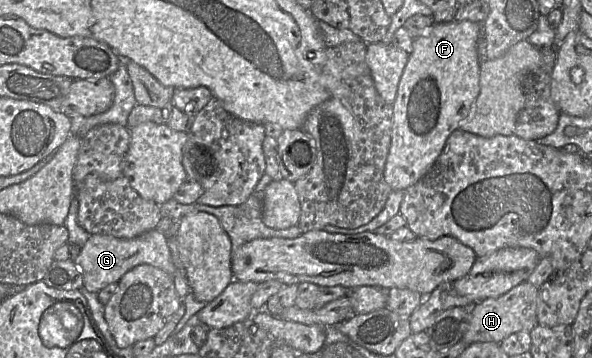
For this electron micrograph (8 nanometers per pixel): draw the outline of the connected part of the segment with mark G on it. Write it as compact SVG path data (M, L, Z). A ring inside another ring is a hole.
M157 228L131 239L103 234L91 235L74 262L83 275L83 287L93 293L98 293L111 283L117 283L126 272L137 265L149 264L171 276L177 271L172 261L168 239Z

